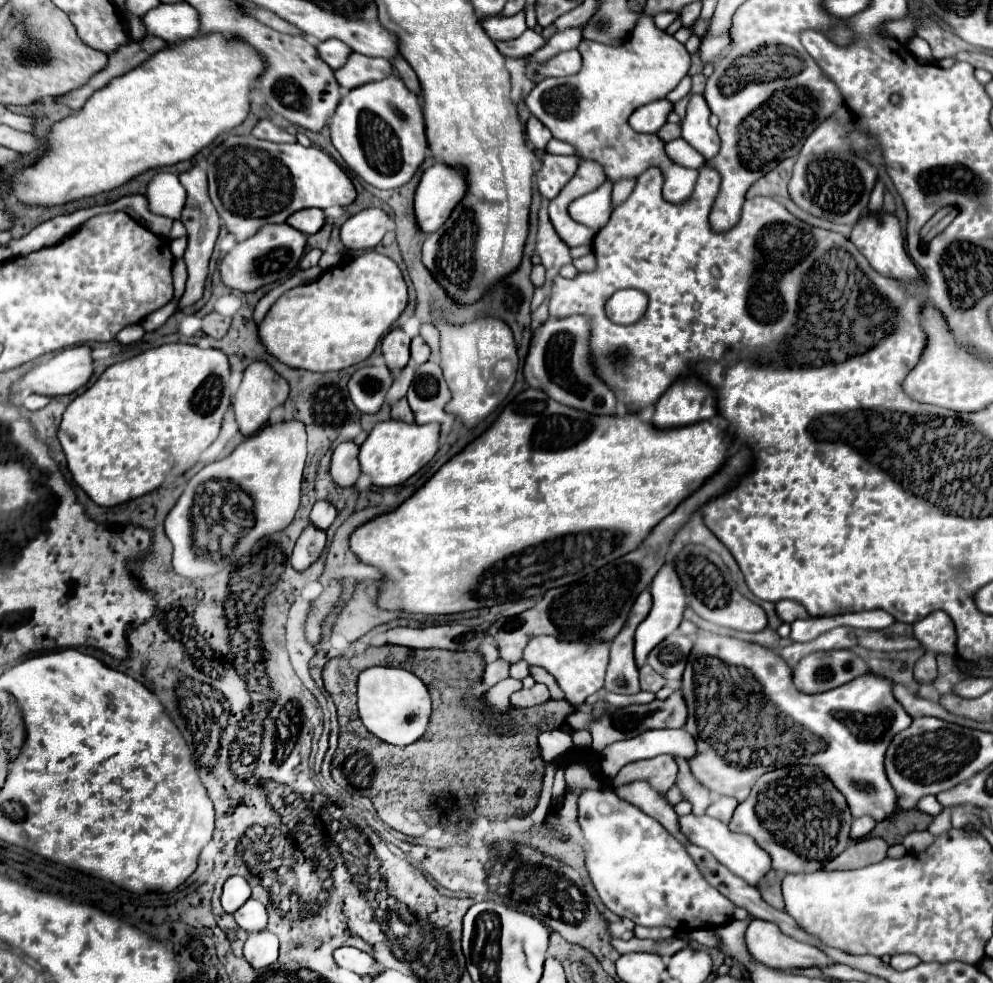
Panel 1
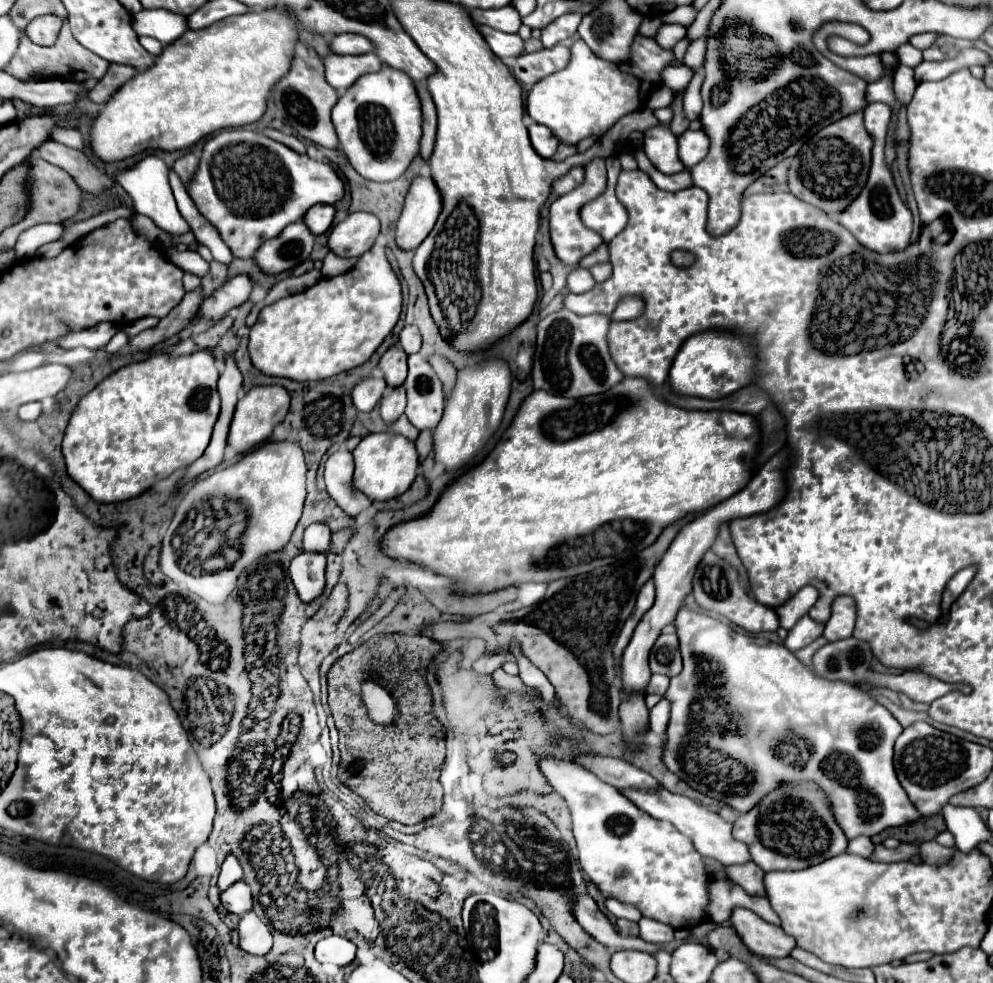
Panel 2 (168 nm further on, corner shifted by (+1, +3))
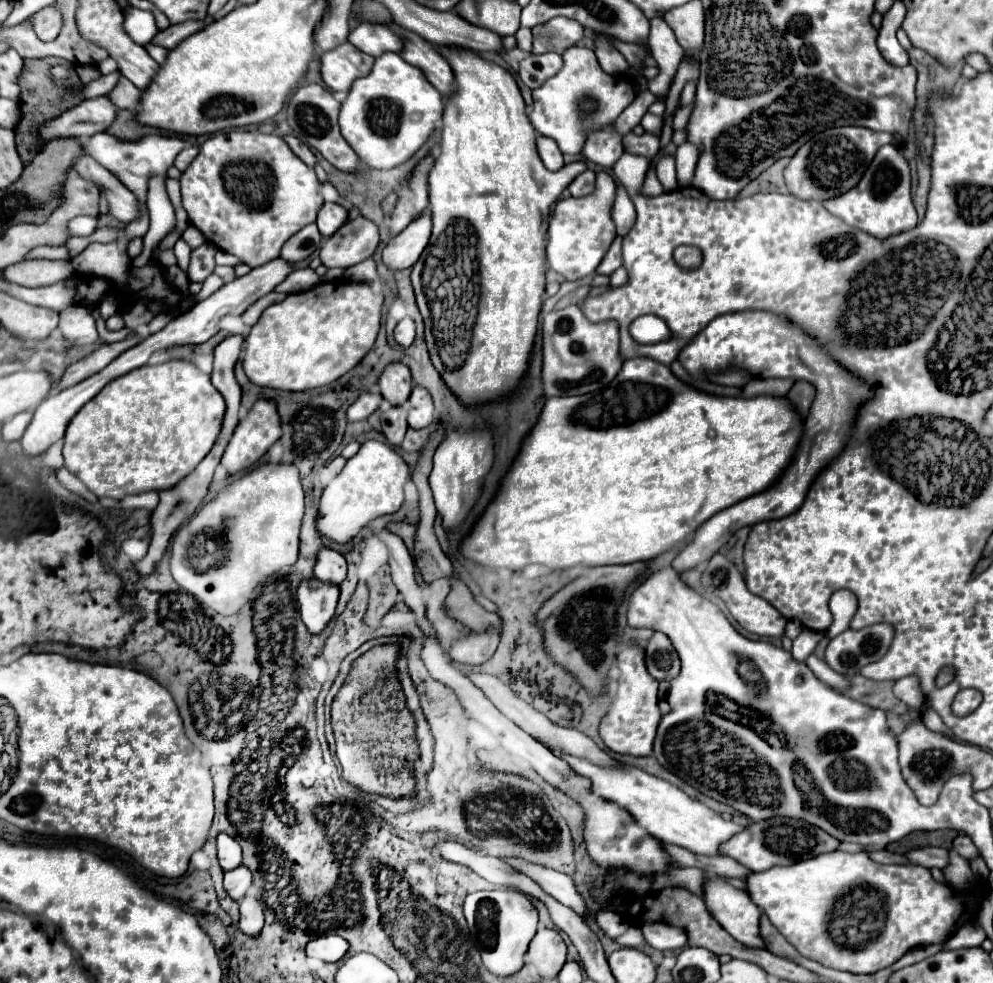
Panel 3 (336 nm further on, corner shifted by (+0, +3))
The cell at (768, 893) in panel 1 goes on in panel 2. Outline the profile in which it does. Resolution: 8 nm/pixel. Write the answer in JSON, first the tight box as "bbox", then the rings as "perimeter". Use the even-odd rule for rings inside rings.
{"bbox":[727,862,765,896],"perimeter":[[[747,862],[743,866],[727,866],[727,876],[733,878],[735,884],[745,888],[747,894],[765,896],[765,884],[763,884],[765,872],[757,864]]]}

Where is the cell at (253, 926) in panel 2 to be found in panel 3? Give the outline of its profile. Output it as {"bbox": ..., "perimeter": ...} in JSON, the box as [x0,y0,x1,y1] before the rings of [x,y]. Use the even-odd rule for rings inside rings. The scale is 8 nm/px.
{"bbox":[240,896,264,936],"perimeter":[[[252,896],[240,900],[240,930],[248,936],[258,936],[264,926],[264,904]]]}

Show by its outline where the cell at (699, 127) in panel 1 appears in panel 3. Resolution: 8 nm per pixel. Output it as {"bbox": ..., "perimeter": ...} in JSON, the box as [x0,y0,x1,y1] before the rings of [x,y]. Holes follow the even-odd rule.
{"bbox":[676,142,698,188],"perimeter":[[[684,142],[676,150],[676,176],[678,176],[678,186],[686,188],[692,186],[692,176],[694,168],[698,162],[698,148],[690,142]]]}

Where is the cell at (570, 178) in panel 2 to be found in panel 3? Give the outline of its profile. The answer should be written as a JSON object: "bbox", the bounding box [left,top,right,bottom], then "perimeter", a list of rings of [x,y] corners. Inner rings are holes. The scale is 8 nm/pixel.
{"bbox":[568,170,596,196],"perimeter":[[[586,170],[574,178],[574,182],[568,186],[568,190],[572,196],[588,196],[594,192],[594,184],[596,184],[596,174],[592,170]]]}

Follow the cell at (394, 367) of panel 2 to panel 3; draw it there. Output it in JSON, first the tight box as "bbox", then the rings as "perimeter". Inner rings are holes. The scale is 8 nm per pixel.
{"bbox":[380,362,414,406],"perimeter":[[[394,362],[390,366],[386,366],[386,370],[380,376],[380,394],[392,404],[392,406],[402,406],[408,402],[414,382],[412,382],[412,374],[410,368],[402,362]]]}

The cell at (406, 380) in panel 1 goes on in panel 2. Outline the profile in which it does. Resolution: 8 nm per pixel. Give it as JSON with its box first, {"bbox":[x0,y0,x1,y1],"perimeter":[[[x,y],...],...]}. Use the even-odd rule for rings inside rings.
{"bbox":[381,388,405,424],"perimeter":[[[387,388],[387,394],[381,400],[381,416],[387,424],[393,424],[405,410],[405,388]]]}

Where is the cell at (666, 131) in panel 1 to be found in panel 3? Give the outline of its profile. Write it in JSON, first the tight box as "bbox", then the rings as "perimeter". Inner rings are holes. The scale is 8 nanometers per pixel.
{"bbox":[410,48,586,408],"perimeter":[[[452,48],[448,54],[444,52],[444,56],[450,62],[454,76],[456,76],[456,94],[444,100],[446,108],[444,108],[444,118],[442,118],[444,120],[442,144],[440,144],[442,152],[430,170],[430,206],[432,206],[430,212],[432,212],[434,228],[432,228],[432,236],[430,236],[426,250],[422,252],[420,260],[412,268],[410,280],[412,280],[414,294],[416,294],[416,304],[420,308],[422,318],[424,318],[424,336],[426,336],[426,346],[428,346],[432,366],[438,370],[438,374],[442,374],[444,382],[450,386],[450,390],[454,390],[456,398],[464,406],[470,408],[470,406],[478,406],[478,404],[486,404],[486,402],[496,402],[500,398],[510,398],[512,394],[518,392],[518,388],[526,376],[526,370],[528,370],[528,364],[532,358],[532,350],[534,350],[534,338],[536,338],[536,330],[538,330],[538,314],[542,310],[542,296],[544,296],[544,284],[546,284],[546,232],[548,232],[550,208],[556,204],[562,190],[578,174],[582,174],[586,170],[586,164],[572,162],[572,164],[562,166],[557,172],[546,170],[537,152],[534,126],[530,124],[530,120],[526,116],[524,100],[522,100],[522,94],[520,94],[512,74],[496,64],[482,60],[480,56],[476,56],[470,50]]]}

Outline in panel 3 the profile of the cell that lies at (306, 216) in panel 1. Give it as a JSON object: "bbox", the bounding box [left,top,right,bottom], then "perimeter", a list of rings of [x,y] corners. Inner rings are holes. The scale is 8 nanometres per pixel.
{"bbox":[318,202,348,236],"perimeter":[[[326,202],[322,208],[320,208],[320,214],[318,214],[318,230],[322,236],[332,236],[340,226],[344,226],[348,220],[348,212],[346,208],[342,208],[340,204],[332,204],[332,202]]]}

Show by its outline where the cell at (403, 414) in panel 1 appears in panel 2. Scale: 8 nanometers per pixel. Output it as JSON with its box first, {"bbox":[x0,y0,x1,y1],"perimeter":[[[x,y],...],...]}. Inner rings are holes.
{"bbox":[391,414,419,440],"perimeter":[[[403,414],[397,422],[393,422],[393,426],[391,426],[391,430],[395,432],[395,434],[403,434],[403,436],[407,436],[409,440],[415,440],[417,436],[419,436],[419,430],[407,420],[407,416]]]}

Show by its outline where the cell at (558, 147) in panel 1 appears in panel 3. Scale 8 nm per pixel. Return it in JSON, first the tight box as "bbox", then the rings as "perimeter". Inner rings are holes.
{"bbox":[614,92,658,134],"perimeter":[[[642,92],[642,94],[638,94],[636,98],[634,98],[634,102],[618,116],[618,120],[614,122],[614,126],[616,126],[616,130],[620,132],[620,134],[628,134],[640,120],[642,120],[642,116],[646,114],[646,110],[648,110],[648,106],[652,104],[652,102],[656,102],[658,98],[652,94],[652,92]]]}

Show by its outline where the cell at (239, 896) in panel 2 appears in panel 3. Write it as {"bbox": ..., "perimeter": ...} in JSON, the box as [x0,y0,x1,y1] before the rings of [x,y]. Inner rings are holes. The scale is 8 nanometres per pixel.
{"bbox":[224,864,252,900],"perimeter":[[[244,864],[236,866],[236,870],[226,870],[224,872],[224,890],[234,900],[240,900],[242,894],[248,892],[250,884],[252,884],[252,872]]]}

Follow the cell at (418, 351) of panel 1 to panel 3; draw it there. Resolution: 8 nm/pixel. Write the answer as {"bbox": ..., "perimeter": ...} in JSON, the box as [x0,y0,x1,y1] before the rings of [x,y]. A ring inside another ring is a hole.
{"bbox":[394,318,414,348],"perimeter":[[[404,318],[396,324],[394,340],[396,340],[396,344],[400,344],[404,348],[414,342],[414,320],[412,318]]]}

